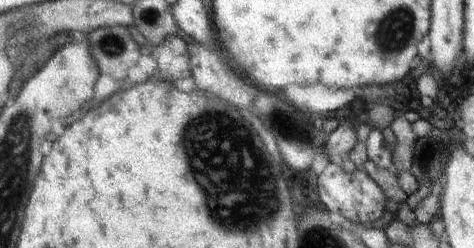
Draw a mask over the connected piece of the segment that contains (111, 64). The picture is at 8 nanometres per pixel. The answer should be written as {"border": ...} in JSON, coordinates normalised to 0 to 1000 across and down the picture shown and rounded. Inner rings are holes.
{"border":[[[257,101],[230,105],[194,125],[188,149],[196,173],[196,206],[211,254],[213,286],[241,302],[249,327],[270,319],[274,310],[270,286],[283,278],[300,230],[300,185],[287,165],[278,117]]]}

